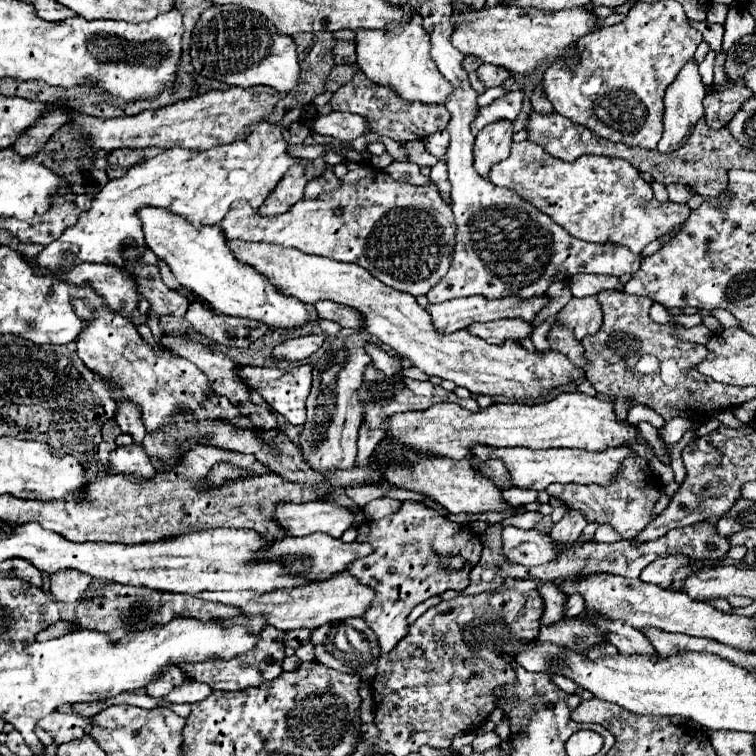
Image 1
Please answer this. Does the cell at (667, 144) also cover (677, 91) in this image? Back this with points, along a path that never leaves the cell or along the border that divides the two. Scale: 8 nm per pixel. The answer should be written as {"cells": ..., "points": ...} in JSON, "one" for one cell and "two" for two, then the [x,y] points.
{"cells":"one","points":[[673,118]]}

